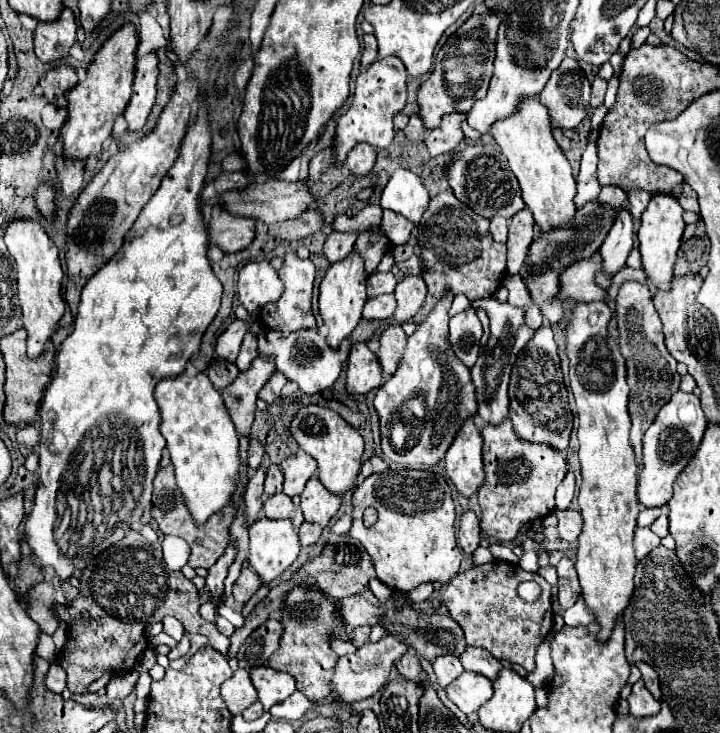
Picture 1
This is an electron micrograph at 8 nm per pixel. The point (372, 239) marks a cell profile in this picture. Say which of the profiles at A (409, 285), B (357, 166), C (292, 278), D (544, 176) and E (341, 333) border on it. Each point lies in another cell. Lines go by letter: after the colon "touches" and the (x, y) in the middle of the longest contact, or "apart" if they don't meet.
A: apart
B: apart
C: apart
D: apart
E: touches (362, 261)

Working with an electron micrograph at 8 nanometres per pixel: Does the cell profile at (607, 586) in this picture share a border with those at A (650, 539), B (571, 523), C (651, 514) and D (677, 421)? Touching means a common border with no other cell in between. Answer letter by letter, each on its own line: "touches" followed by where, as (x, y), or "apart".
A: touches (632, 544)
B: touches (582, 526)
C: touches (637, 516)
D: touches (636, 485)

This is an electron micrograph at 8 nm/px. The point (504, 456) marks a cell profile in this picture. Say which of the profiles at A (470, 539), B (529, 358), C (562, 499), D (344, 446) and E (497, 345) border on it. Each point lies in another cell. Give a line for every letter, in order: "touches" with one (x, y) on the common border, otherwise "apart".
A: touches (479, 526)
B: touches (533, 442)
C: touches (557, 488)
D: apart
E: touches (498, 423)

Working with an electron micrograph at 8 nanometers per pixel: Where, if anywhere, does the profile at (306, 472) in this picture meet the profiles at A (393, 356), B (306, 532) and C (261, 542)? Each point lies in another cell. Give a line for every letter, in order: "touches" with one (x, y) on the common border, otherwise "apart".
A: apart
B: apart
C: apart

